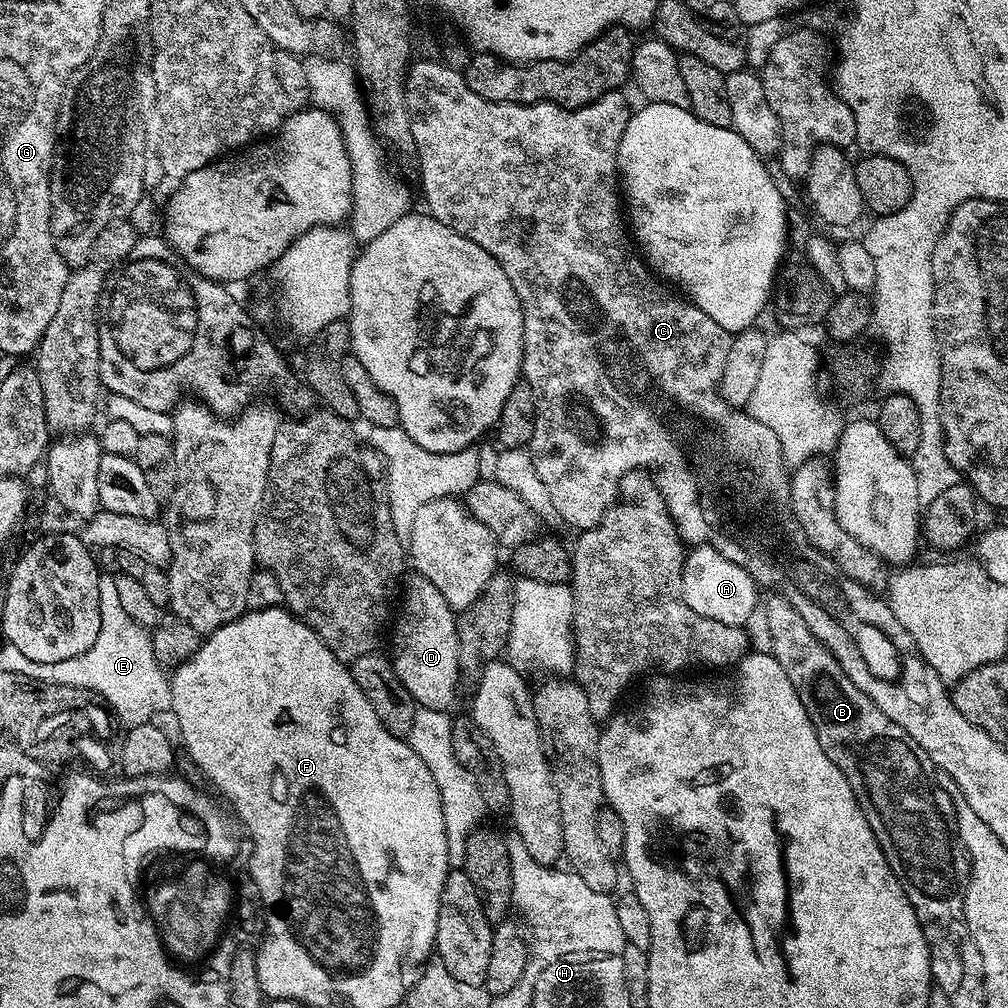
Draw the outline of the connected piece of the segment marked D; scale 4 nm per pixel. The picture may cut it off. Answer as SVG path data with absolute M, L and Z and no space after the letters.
M420 573L407 575L402 588L396 612L398 616L396 618L395 615L392 624L394 636L390 656L395 672L417 707L430 712L447 711L462 678L458 662L455 611L439 593L438 586Z

